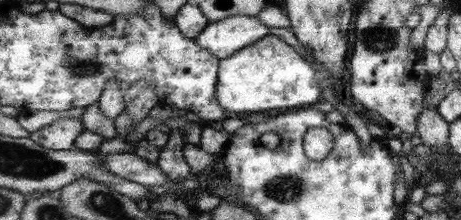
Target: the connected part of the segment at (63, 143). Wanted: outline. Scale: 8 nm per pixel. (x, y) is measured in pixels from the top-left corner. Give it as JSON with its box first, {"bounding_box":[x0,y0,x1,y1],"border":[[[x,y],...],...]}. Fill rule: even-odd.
{"bounding_box":[29,117,85,150],"border":[[[65,117],[45,125],[29,134],[37,144],[51,150],[71,150],[75,148],[75,138],[85,130],[81,117]]]}

